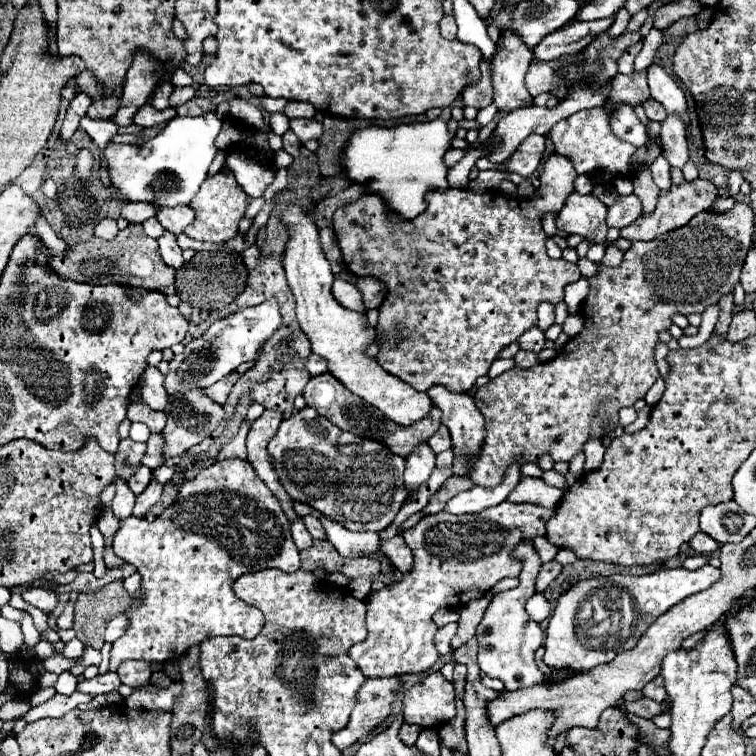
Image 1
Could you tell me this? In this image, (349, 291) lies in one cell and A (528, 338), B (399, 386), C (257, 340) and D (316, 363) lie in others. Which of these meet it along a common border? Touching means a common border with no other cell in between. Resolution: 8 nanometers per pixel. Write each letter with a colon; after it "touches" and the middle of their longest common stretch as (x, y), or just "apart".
A: apart
B: touches (341, 303)
C: apart
D: apart

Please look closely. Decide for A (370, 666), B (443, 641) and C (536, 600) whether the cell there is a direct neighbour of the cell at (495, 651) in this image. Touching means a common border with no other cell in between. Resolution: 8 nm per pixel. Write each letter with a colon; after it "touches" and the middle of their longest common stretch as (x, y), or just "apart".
A: touches (519, 557)
B: apart
C: touches (526, 610)

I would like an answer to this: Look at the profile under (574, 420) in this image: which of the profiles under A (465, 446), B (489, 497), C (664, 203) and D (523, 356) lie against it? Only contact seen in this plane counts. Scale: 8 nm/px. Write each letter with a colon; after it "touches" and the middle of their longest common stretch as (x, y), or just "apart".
A: touches (484, 436)
B: touches (500, 482)
C: touches (672, 229)
D: touches (527, 368)

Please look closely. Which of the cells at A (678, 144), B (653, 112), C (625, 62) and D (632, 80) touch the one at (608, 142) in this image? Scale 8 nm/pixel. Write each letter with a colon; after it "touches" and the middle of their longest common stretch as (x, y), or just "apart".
A: apart
B: apart
C: apart
D: touches (605, 112)

